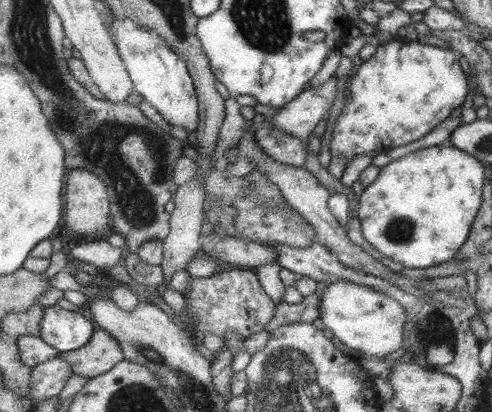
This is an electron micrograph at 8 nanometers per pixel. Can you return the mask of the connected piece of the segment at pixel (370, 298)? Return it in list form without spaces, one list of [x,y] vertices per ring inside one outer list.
[[[332,283],[324,287],[318,303],[318,318],[324,329],[352,354],[383,358],[403,345],[406,335],[407,314],[402,305],[384,293],[346,283]]]

